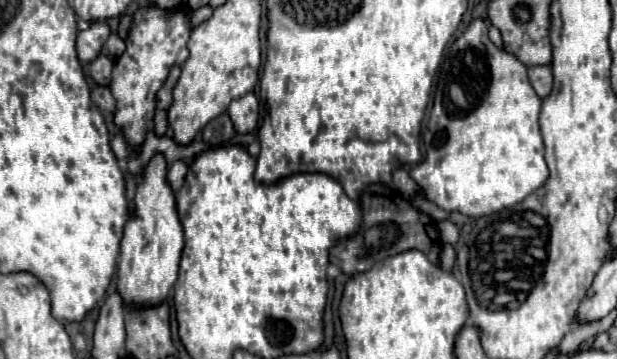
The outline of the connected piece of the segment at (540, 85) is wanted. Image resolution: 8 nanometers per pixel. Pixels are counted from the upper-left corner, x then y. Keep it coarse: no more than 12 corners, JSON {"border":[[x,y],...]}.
{"border":[[549,65],[531,67],[529,79],[541,99],[553,89]]}

